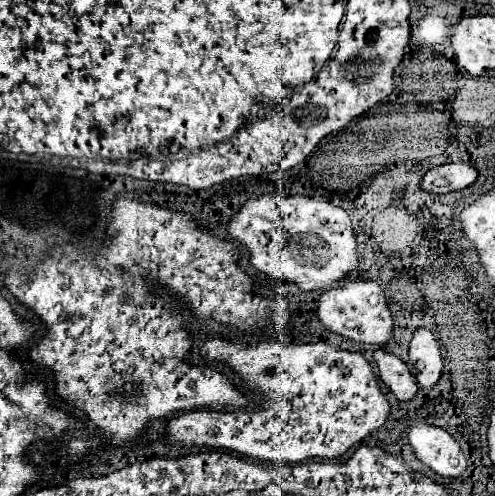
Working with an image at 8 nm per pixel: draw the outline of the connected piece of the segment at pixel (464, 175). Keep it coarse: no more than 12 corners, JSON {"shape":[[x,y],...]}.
{"shape":[[465,163],[427,171],[421,191],[437,195],[471,185],[477,171]]}

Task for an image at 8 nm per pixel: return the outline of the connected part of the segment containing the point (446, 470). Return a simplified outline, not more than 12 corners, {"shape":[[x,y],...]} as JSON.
{"shape":[[415,421],[405,433],[417,459],[443,477],[467,461],[443,427]]}

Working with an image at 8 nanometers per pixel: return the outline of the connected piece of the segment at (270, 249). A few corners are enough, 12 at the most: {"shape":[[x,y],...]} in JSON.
{"shape":[[259,195],[227,233],[255,269],[329,289],[361,255],[349,215]]}

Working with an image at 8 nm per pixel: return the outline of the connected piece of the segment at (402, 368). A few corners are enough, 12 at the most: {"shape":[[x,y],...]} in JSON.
{"shape":[[385,349],[373,357],[381,381],[397,399],[417,393],[413,373],[399,357]]}

